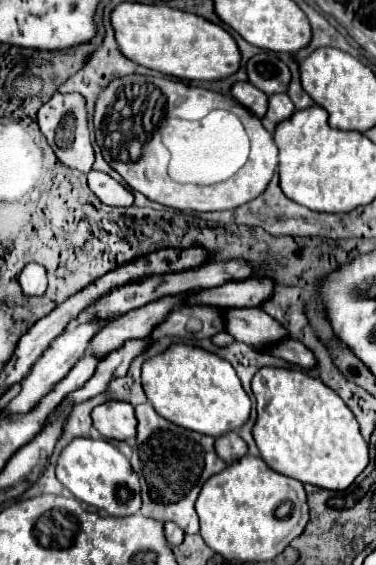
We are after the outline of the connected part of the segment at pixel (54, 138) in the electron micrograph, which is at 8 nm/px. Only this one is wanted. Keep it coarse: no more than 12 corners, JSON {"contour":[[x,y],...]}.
{"contour":[[54,93],[38,125],[60,163],[88,173],[84,99]]}

